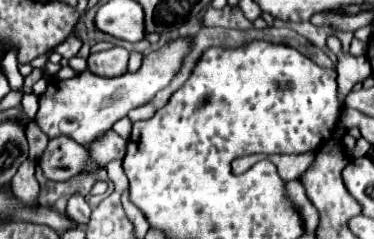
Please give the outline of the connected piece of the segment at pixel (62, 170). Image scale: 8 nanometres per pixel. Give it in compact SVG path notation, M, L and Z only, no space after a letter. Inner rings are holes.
M68 137L50 139L48 147L38 161L42 173L50 181L68 181L82 171L96 171L96 163L88 157L86 149Z

